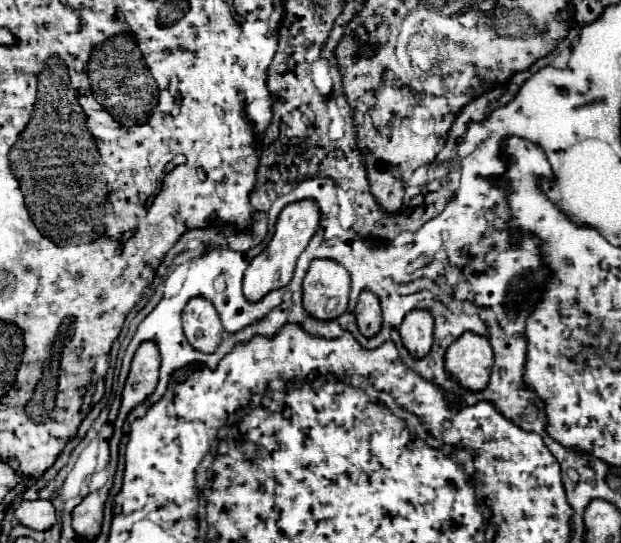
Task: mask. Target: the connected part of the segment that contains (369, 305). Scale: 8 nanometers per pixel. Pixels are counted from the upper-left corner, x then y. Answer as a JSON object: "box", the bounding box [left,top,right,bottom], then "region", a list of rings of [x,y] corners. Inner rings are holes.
{"box":[356,290,382,338],"region":[[[364,290],[358,298],[358,306],[356,306],[356,322],[360,332],[366,338],[372,338],[374,334],[380,332],[382,326],[382,310],[380,310],[380,302],[376,298],[376,294],[370,294],[370,290]]]}

